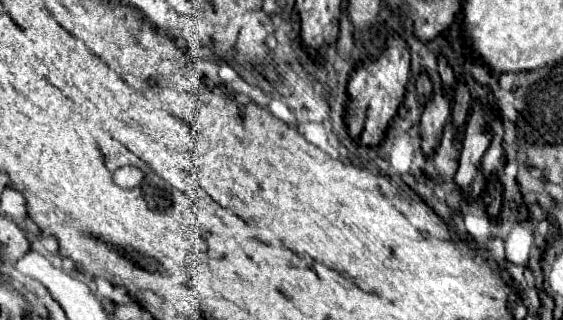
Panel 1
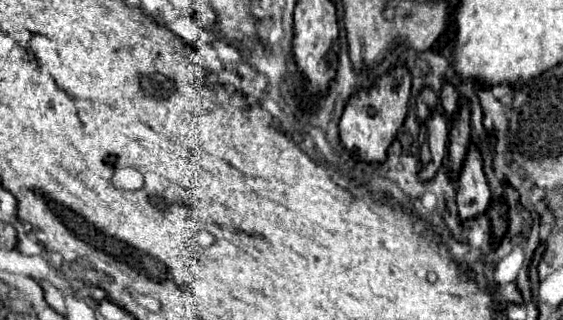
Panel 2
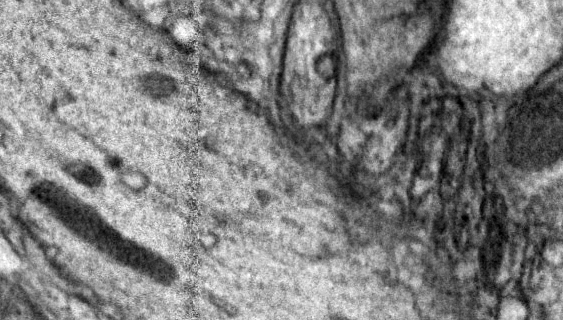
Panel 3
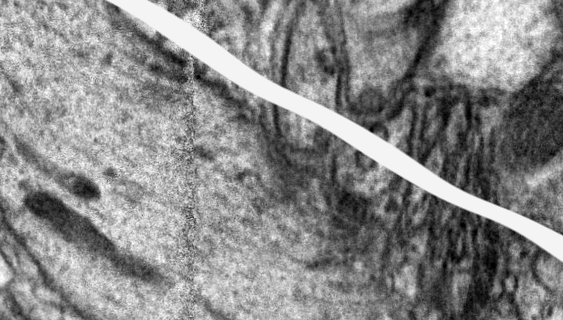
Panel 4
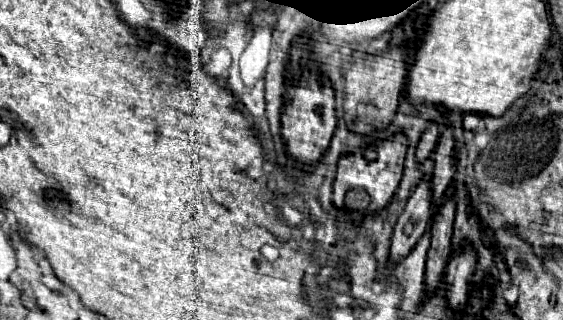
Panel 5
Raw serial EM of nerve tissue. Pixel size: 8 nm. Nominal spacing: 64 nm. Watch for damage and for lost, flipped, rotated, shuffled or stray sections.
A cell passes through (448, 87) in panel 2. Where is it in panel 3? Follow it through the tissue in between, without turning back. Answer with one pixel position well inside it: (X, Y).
(451, 113)

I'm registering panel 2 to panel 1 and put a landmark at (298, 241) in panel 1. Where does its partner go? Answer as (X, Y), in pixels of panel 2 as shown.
(299, 243)

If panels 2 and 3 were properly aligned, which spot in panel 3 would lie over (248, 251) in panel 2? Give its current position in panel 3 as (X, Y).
(248, 249)

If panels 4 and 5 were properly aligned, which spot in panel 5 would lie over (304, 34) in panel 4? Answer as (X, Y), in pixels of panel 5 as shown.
(301, 40)

